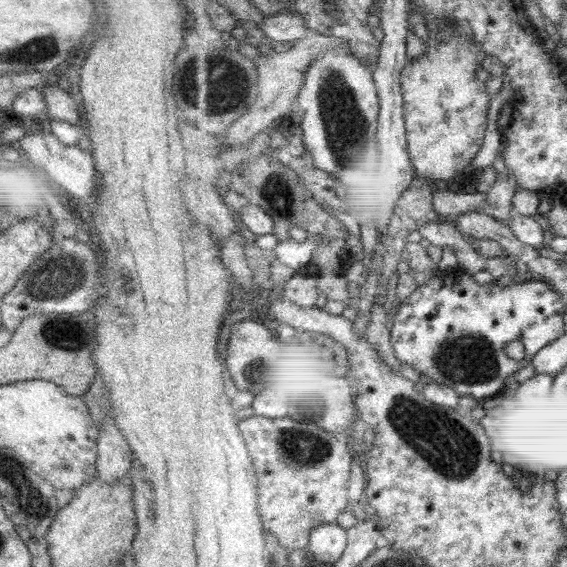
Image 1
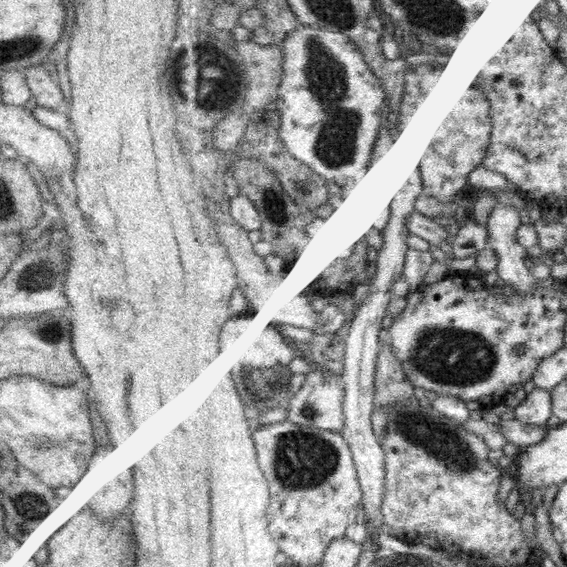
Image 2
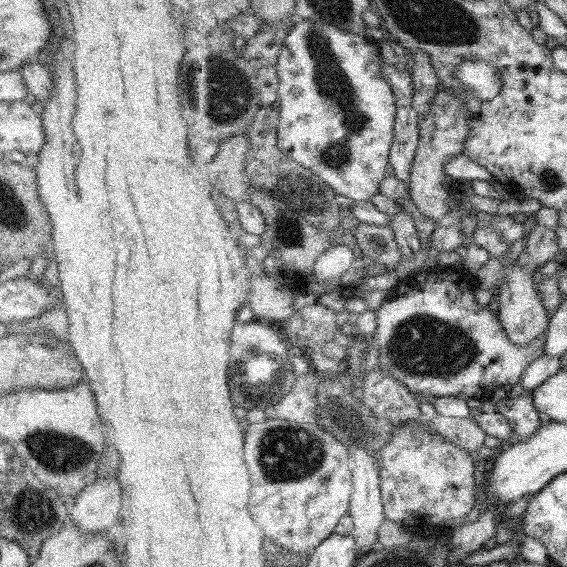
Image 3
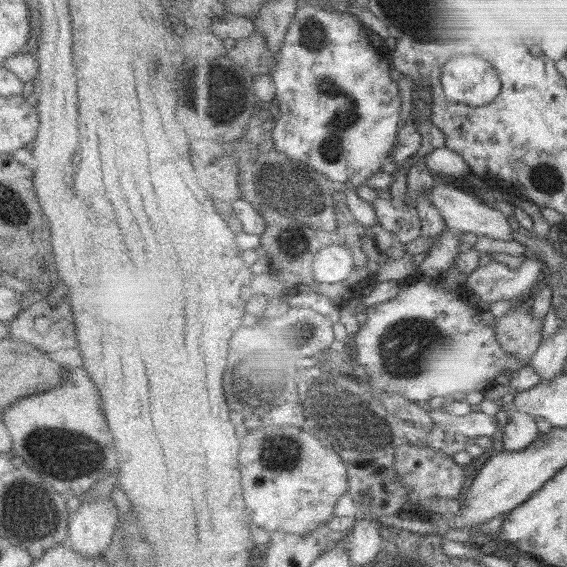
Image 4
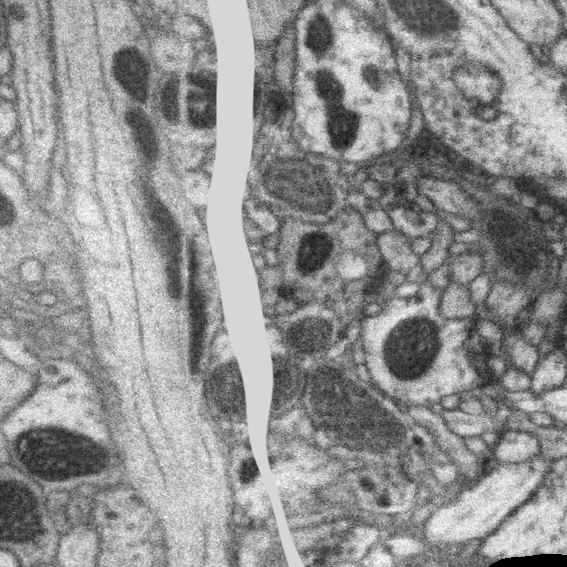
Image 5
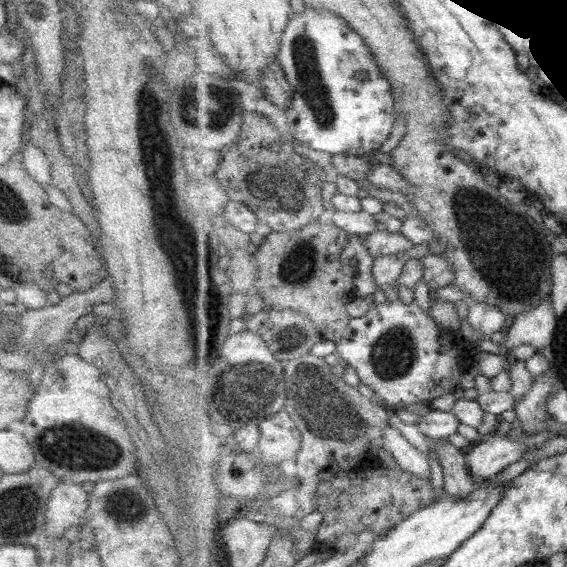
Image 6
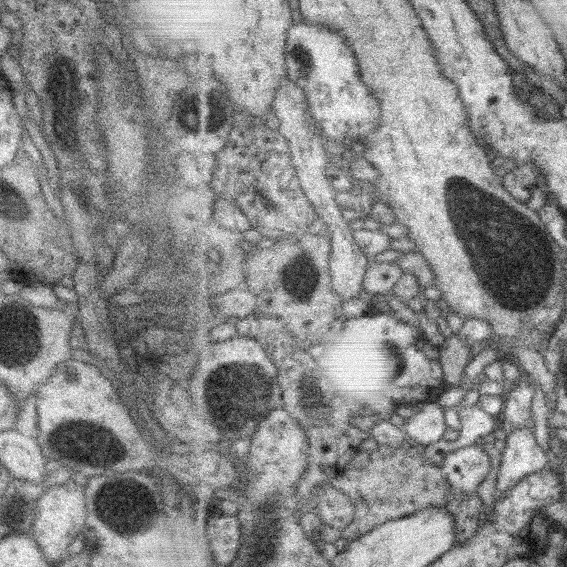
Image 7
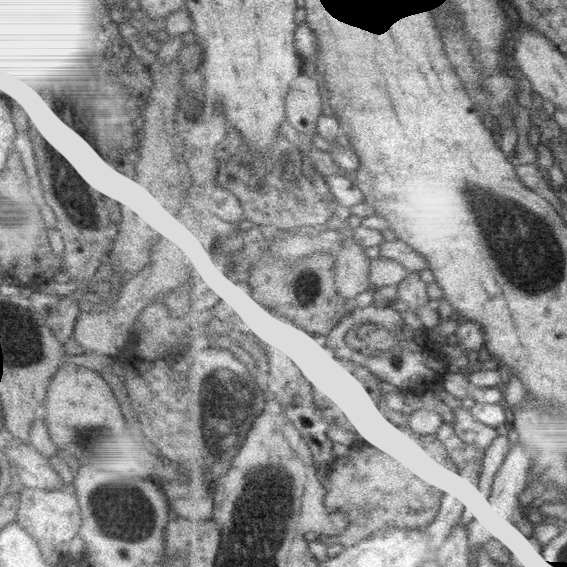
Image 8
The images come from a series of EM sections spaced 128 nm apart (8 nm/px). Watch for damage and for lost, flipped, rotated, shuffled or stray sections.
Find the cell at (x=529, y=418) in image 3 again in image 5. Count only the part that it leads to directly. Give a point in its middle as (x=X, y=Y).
(x=515, y=447)

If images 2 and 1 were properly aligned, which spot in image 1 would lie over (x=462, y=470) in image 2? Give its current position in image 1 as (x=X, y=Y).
(x=455, y=464)

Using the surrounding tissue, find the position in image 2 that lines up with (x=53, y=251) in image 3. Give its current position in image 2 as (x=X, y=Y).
(x=46, y=245)

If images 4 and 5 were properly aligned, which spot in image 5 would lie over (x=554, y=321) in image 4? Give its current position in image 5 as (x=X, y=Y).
(x=561, y=320)

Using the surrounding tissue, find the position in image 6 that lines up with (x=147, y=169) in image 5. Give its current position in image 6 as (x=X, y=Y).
(x=164, y=167)

